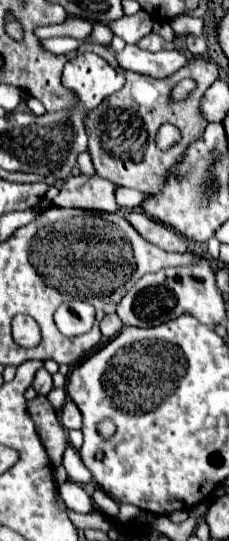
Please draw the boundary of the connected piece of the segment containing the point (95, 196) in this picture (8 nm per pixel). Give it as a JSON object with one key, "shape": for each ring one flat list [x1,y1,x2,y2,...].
{"shape":[[76,173,62,183,54,205,94,211,116,211,118,205,114,201,114,191,116,185,106,177]]}

